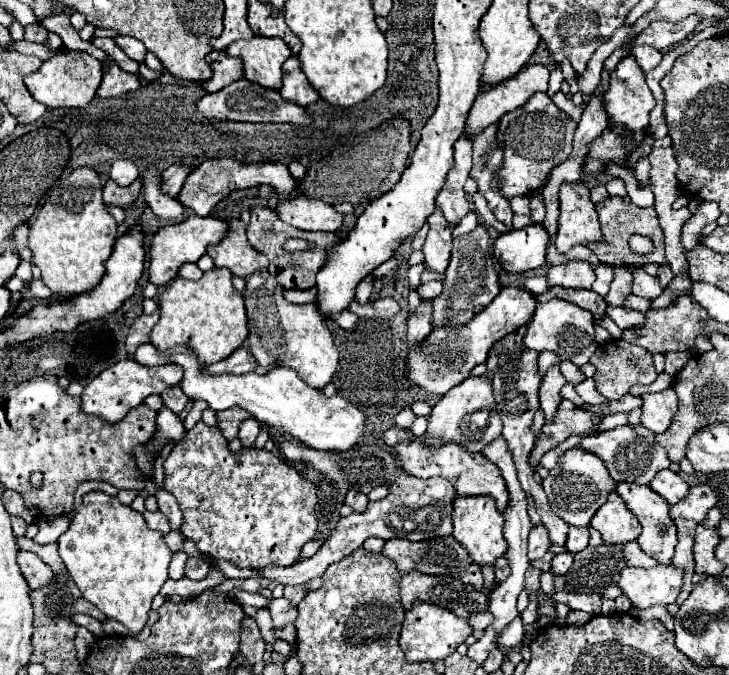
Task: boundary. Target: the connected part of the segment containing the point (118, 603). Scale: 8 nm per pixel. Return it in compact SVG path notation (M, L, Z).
M88 492L82 496L80 510L68 532L58 538L58 546L60 558L82 596L98 606L108 618L118 620L138 634L148 622L154 596L168 580L172 550L166 546L164 534L148 528L144 516L130 506L124 506L116 496Z

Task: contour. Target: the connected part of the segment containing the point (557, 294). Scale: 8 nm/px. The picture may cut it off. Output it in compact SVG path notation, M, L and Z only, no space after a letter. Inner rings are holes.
M548 288L544 294L538 294L538 302L548 302L550 298L560 298L588 310L594 318L606 314L606 300L592 290L574 290L574 288Z

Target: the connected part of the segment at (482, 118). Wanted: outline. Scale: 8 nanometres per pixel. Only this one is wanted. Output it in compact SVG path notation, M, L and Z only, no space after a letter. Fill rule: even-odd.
M526 64L518 76L506 80L506 84L498 84L498 88L490 88L490 92L482 90L468 114L466 134L472 138L482 132L482 128L500 120L506 112L522 106L534 92L548 90L548 68L542 64Z

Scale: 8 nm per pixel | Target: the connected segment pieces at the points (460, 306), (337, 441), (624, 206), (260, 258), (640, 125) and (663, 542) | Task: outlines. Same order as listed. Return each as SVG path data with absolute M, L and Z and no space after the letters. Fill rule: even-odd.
M478 224L472 232L462 234L452 242L452 258L446 268L442 294L432 300L432 308L434 308L432 324L434 326L444 326L450 322L466 324L474 316L472 302L492 302L498 296L498 292L500 292L500 284L494 272L494 258L488 242L488 232L482 224Z
M142 344L138 352L134 352L134 360L142 366L164 366L164 364L180 364L184 368L184 378L180 388L192 400L204 400L212 410L228 410L232 406L240 406L252 414L262 424L270 428L290 434L300 444L318 450L350 450L360 438L366 426L366 416L354 404L348 404L340 396L324 396L320 390L310 388L298 374L286 366L276 366L266 374L204 374L204 364L194 356L194 350L186 346L174 346L170 350L158 350L152 344Z
M610 196L608 200L596 204L596 212L598 212L600 222L602 222L602 240L596 242L596 244L584 244L584 246L590 248L604 264L608 264L608 266L632 266L632 268L640 268L644 264L660 264L660 266L666 264L666 258L664 258L664 232L658 224L658 216L656 216L654 208L640 208L632 202L624 202L618 196ZM632 234L640 234L640 236L652 240L654 250L646 256L636 254L628 246Z
M228 218L228 234L218 244L210 246L208 254L212 256L216 268L228 268L232 274L242 276L242 278L254 274L256 270L266 270L268 268L268 258L262 252L256 252L250 246L250 242L246 238L246 224L240 218Z
M632 56L622 58L618 62L614 74L610 76L610 88L604 94L604 106L606 106L606 112L612 120L612 124L624 126L621 131L624 148L636 150L641 145L646 136L648 118L650 118L650 110L654 108L654 104L656 104L656 100L654 100L652 90L648 88L646 80L644 80L642 68L636 64L636 60Z
M622 482L622 484L618 484L616 490L622 496L622 500L626 502L626 506L632 510L632 514L636 514L636 518L642 524L642 534L638 536L638 544L642 546L642 550L646 554L650 554L652 558L656 558L658 564L664 564L664 566L672 564L670 560L672 560L674 546L676 546L676 526L670 518L670 504L666 504L666 500L662 500L662 496L652 492L650 486Z

